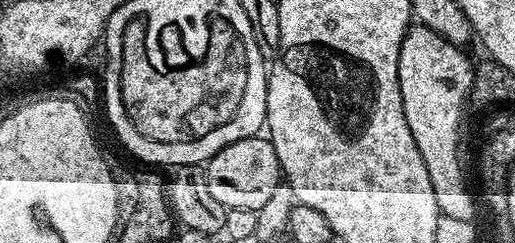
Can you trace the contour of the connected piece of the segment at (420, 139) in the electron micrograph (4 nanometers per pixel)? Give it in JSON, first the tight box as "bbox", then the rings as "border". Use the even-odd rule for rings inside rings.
{"bbox":[397,24,477,221],"border":[[[420,24],[412,25],[403,37],[397,76],[405,124],[409,124],[409,132],[413,132],[413,144],[417,144],[421,160],[425,160],[429,184],[433,184],[433,196],[437,196],[440,215],[472,221],[475,218],[475,202],[471,199],[471,190],[463,179],[463,166],[459,163],[459,125],[463,122],[463,105],[468,105],[477,82],[477,70],[462,52],[458,45],[433,29]]]}

